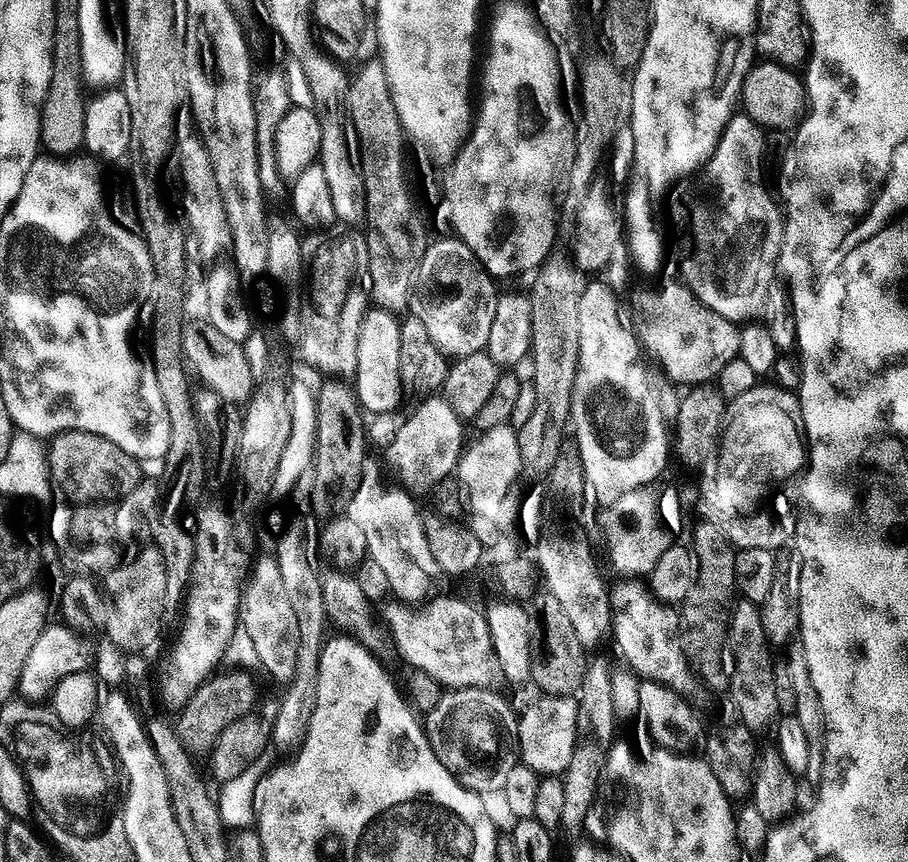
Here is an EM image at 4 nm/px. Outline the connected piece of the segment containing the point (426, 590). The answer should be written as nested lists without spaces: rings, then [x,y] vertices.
[[[361,482],[351,493],[349,500],[352,501],[346,508],[346,514],[362,526],[366,534],[368,556],[372,562],[378,563],[389,579],[391,595],[397,601],[420,606],[423,600],[435,594],[436,583],[442,580],[442,573],[424,533],[421,513],[416,513],[416,504],[412,501],[415,499],[407,491],[392,488],[378,493],[372,500],[371,486],[368,482]]]

